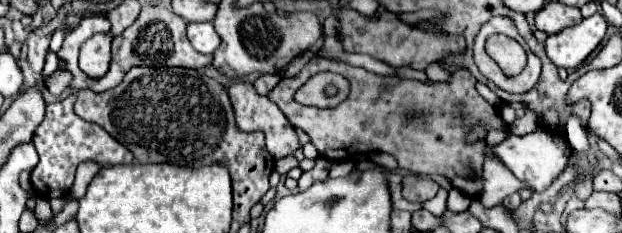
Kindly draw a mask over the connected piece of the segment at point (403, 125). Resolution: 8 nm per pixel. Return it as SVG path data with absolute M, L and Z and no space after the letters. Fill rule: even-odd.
M314 55L296 77L284 77L268 97L284 111L294 127L308 133L320 155L330 161L350 159L358 153L382 151L392 155L398 161L400 169L410 169L426 175L444 175L456 189L470 197L480 197L482 193L482 151L486 143L478 141L474 145L468 145L466 133L478 121L486 121L488 129L504 127L504 121L498 115L496 107L492 107L478 95L476 79L470 71L464 69L452 73L450 83L426 85L410 79L380 77L362 67ZM320 71L346 75L350 83L350 95L338 107L304 107L292 99L292 95Z

